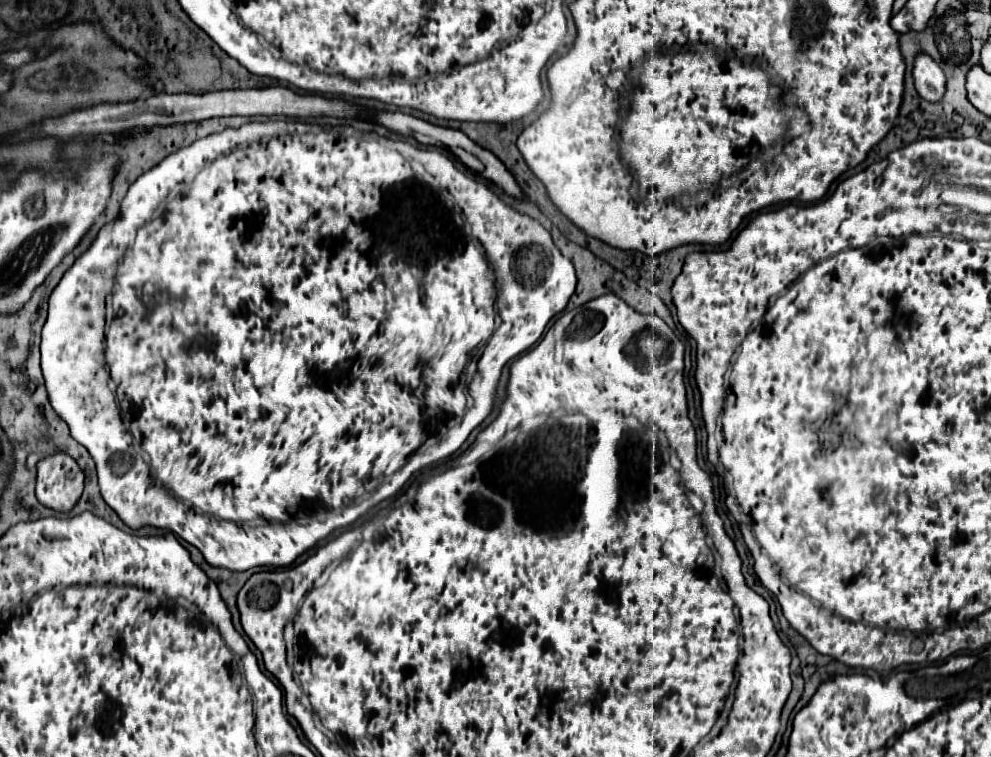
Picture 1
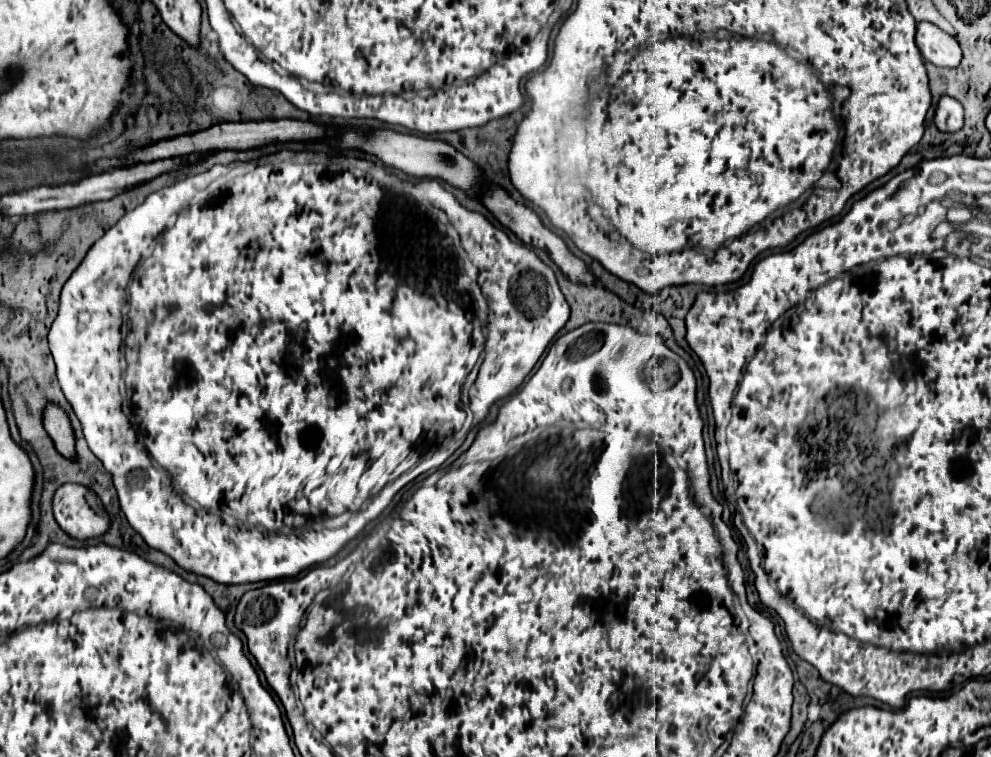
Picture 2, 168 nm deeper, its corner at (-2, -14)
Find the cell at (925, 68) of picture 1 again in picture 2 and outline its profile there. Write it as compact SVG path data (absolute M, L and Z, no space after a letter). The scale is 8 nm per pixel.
M943 94L937 100L933 122L935 122L935 126L941 132L955 132L955 130L959 130L963 126L963 106L955 98Z

